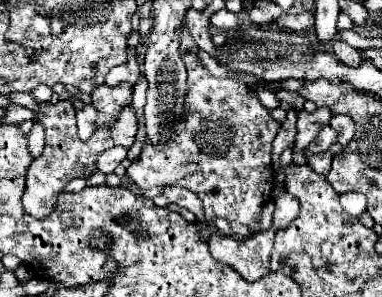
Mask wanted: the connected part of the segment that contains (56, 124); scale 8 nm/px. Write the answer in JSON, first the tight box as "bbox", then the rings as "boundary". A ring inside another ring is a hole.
{"bbox":[22,99,114,219],"boundary":[[[60,99],[54,103],[40,103],[40,107],[34,113],[34,121],[42,123],[46,131],[46,147],[40,157],[36,157],[28,169],[26,175],[26,191],[22,197],[22,205],[27,214],[42,219],[51,214],[56,199],[64,191],[64,185],[76,177],[90,177],[96,171],[96,157],[114,147],[114,141],[110,139],[110,129],[96,129],[92,139],[86,143],[78,139],[76,135],[76,115],[72,99]]]}

